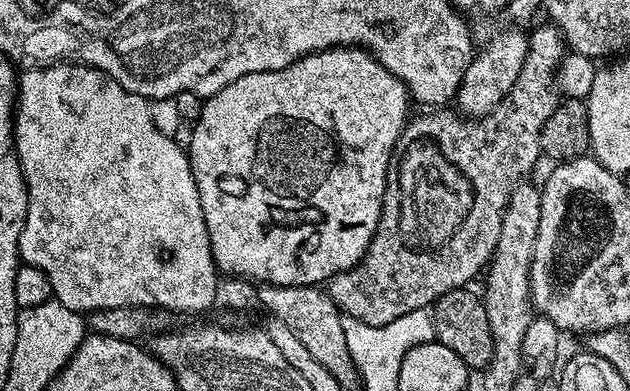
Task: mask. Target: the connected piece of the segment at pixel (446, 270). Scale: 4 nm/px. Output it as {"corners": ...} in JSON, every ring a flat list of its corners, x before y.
{"corners":[[544,22,541,28,531,29,528,38,528,57,524,63,524,69,518,74,518,82,514,82,510,94,506,94,506,98,502,98,500,105,492,112,489,112,487,116,465,118,455,111,452,111,452,113,444,112,448,110,428,110,425,111,428,112,425,116,420,116,417,120,416,117,409,119,398,138,396,149,392,152,392,161,388,167,386,190,384,191,384,201,382,202,382,214,366,254,353,268,338,273,337,276,333,276,326,284,328,297,336,303,337,308,340,309,344,316,353,316,356,320,366,322,370,326,389,324,394,322,394,318,402,318,402,314,410,314,419,308,427,309,429,306,435,305,436,300,442,298,442,294,446,294,455,288,471,285,471,280,479,272,481,275,481,272,489,265,492,255,496,253,498,234,502,230,502,218,504,217,504,211,508,208,512,191,527,177,524,175,535,166,536,159,541,159,540,135,542,134,542,126,546,126,546,118,550,118,550,114,554,114,558,103,556,73,560,71,560,64,563,62,565,55,566,45,563,36,561,36,555,24]]}

